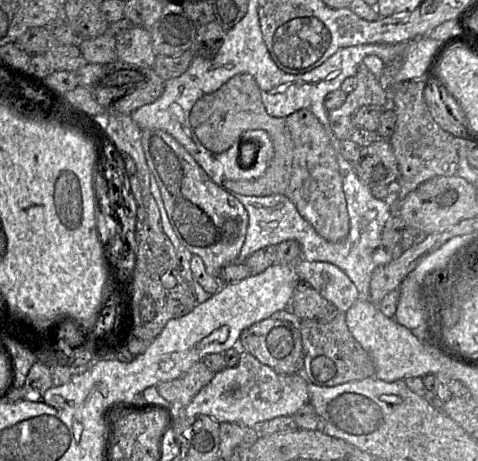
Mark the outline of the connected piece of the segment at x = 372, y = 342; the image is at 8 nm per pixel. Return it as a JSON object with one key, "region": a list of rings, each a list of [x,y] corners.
{"region":[[[358,298],[345,315],[350,333],[374,362],[376,378],[384,382],[394,382],[440,372],[441,363],[424,348],[424,344],[394,318],[386,317],[380,311],[379,306],[368,299]]]}

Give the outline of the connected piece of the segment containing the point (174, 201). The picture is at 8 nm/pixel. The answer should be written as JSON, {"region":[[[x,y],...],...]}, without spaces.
{"region":[[[142,129],[141,144],[147,167],[157,183],[167,218],[180,244],[198,255],[207,273],[218,278],[222,268],[238,257],[244,244],[248,227],[246,208],[233,193],[214,183],[167,132]]]}

